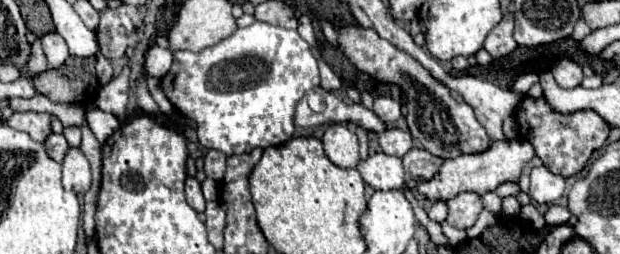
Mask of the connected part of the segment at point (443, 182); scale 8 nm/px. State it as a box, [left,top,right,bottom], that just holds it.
[408,140,536,200]

